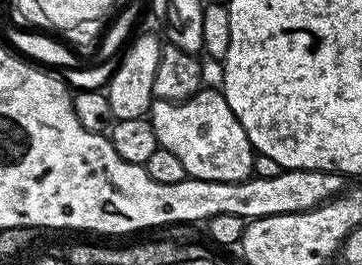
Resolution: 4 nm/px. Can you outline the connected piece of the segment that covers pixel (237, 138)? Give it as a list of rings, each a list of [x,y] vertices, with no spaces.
[[[203,88],[182,102],[155,100],[150,103],[148,117],[159,147],[180,159],[189,177],[213,182],[243,182],[253,175],[255,148],[232,108],[228,108],[228,100],[221,89]]]

